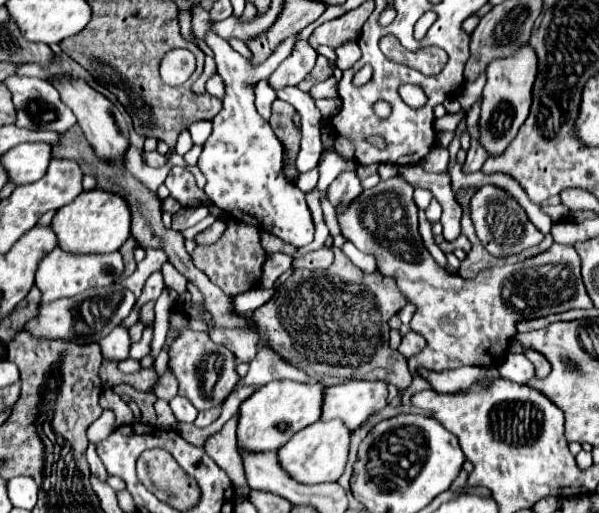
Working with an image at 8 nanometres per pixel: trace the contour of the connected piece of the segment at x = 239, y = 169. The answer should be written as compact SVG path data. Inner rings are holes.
M213 29L207 31L205 43L215 55L217 71L225 81L227 95L223 97L223 109L213 119L213 133L207 139L207 145L203 145L197 167L207 179L205 193L229 215L229 219L249 221L261 231L271 233L285 243L303 247L315 233L305 193L287 181L283 173L283 145L273 133L271 125L255 111L253 105L253 83L267 79L279 67L279 63L291 53L297 37L299 35L287 37L275 49L275 53L265 63L261 63L261 67L253 67Z

